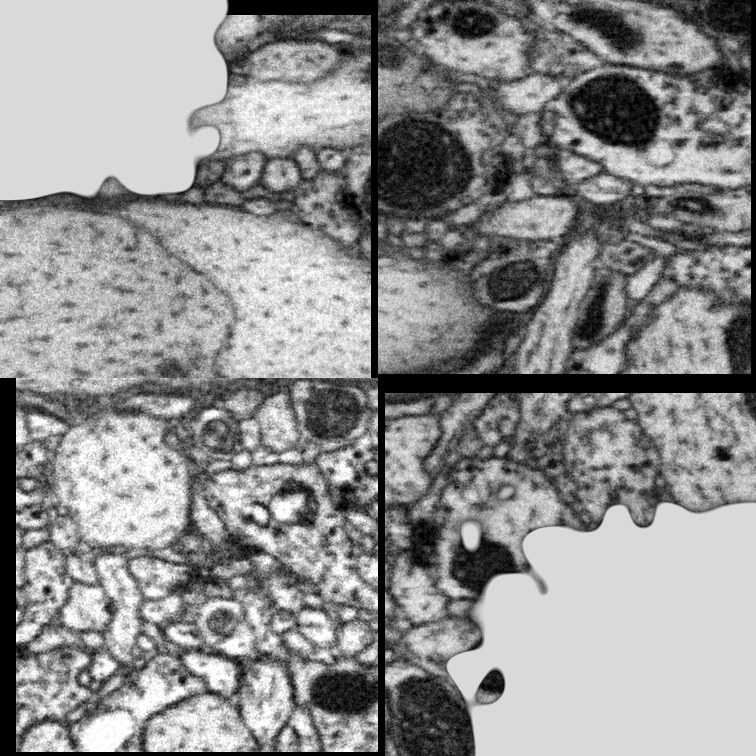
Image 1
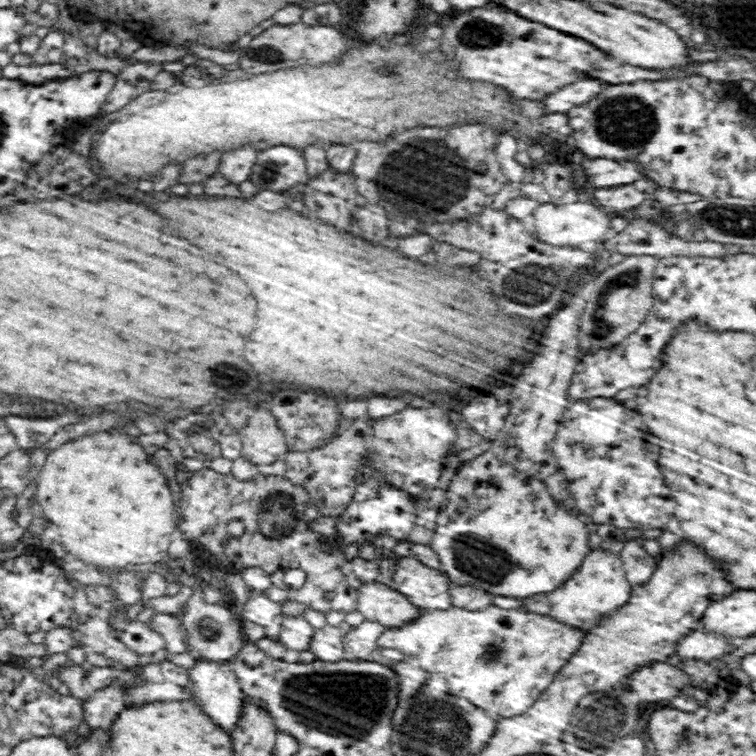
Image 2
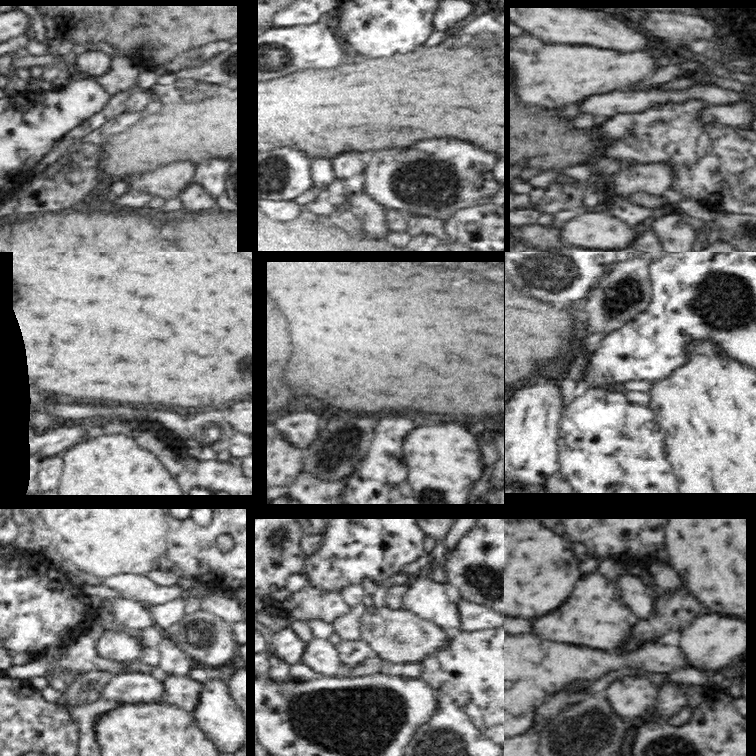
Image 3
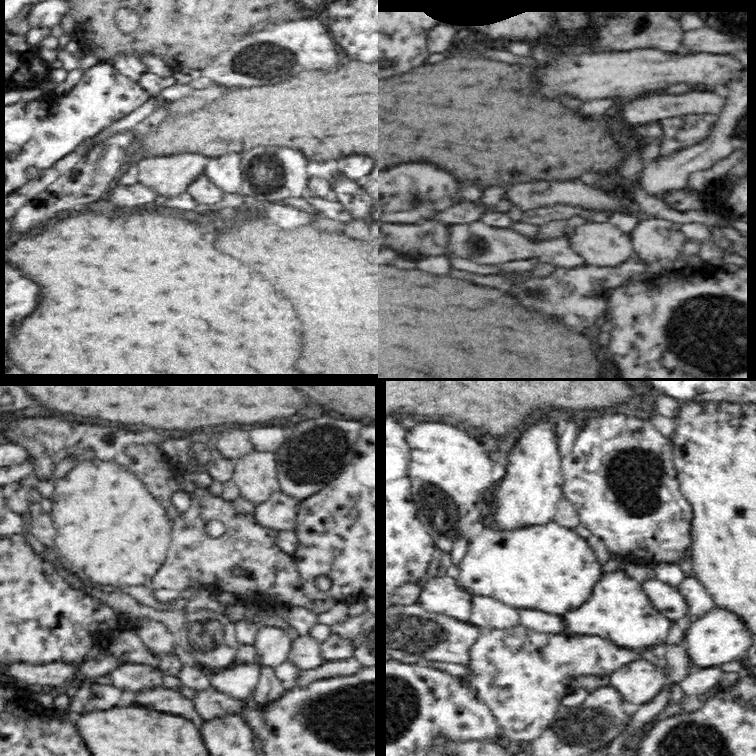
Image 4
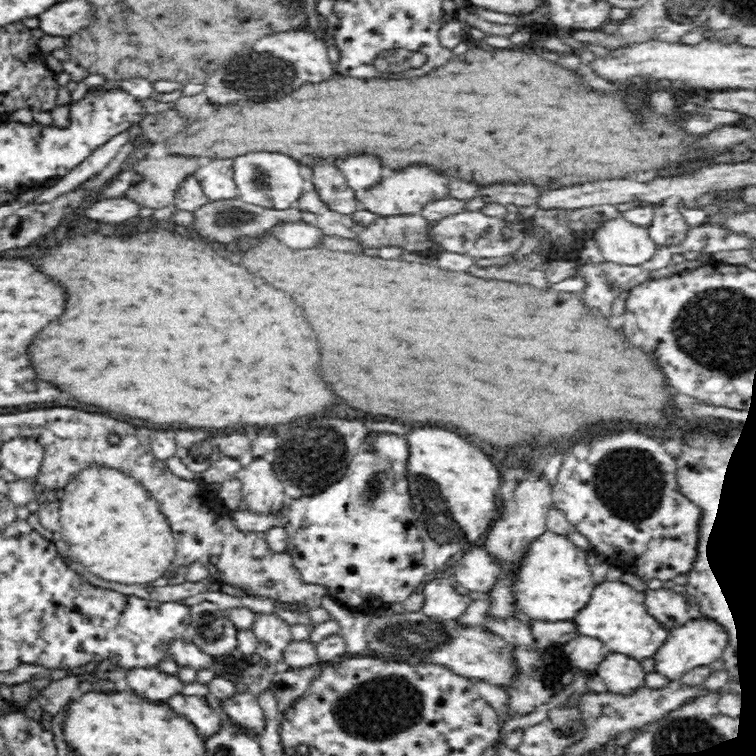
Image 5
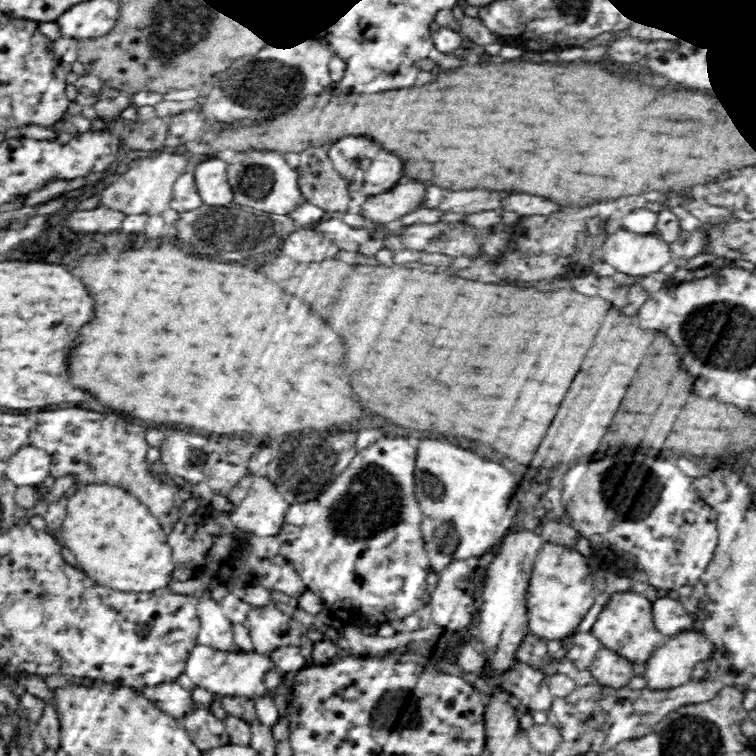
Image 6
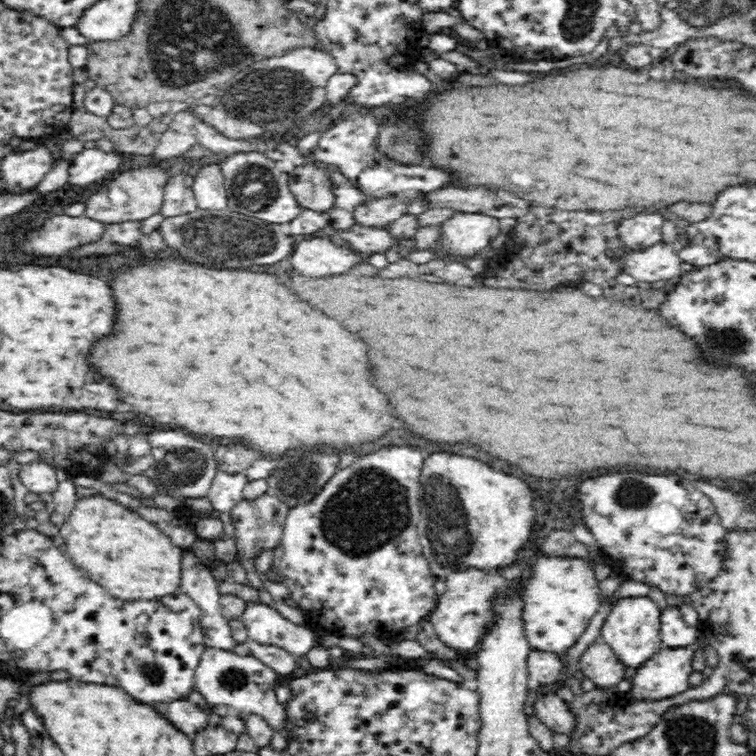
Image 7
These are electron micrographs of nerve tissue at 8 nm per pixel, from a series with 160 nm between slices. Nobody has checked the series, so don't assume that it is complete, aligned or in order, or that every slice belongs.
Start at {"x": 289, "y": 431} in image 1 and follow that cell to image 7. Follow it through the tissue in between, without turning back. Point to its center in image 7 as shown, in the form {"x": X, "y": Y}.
{"x": 260, "y": 524}

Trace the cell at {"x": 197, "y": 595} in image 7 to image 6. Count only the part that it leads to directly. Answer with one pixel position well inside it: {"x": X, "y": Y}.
{"x": 216, "y": 632}

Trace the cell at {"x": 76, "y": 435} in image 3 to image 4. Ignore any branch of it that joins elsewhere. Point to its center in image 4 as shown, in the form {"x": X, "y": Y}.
{"x": 0, "y": 477}

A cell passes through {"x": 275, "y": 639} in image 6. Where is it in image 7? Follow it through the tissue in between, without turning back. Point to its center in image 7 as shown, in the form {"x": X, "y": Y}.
{"x": 266, "y": 626}

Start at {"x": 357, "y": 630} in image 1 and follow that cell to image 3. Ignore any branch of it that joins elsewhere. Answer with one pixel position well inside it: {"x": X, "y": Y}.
{"x": 322, "y": 655}

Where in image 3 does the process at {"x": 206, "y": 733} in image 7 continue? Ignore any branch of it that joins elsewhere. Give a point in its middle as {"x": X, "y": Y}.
{"x": 127, "y": 688}

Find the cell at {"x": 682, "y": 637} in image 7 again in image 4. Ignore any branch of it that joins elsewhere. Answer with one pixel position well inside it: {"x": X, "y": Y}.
{"x": 667, "y": 599}

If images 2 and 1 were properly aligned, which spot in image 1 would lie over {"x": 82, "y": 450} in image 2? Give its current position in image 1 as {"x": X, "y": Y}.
{"x": 97, "y": 445}

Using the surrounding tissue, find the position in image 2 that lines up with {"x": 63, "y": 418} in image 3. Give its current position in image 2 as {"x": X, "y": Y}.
{"x": 50, "y": 427}

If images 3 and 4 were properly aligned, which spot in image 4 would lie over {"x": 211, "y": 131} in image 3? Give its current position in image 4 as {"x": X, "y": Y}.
{"x": 230, "y": 121}

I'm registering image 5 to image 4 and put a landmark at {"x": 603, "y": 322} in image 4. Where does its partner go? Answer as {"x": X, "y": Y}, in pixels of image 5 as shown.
{"x": 613, "y": 311}

